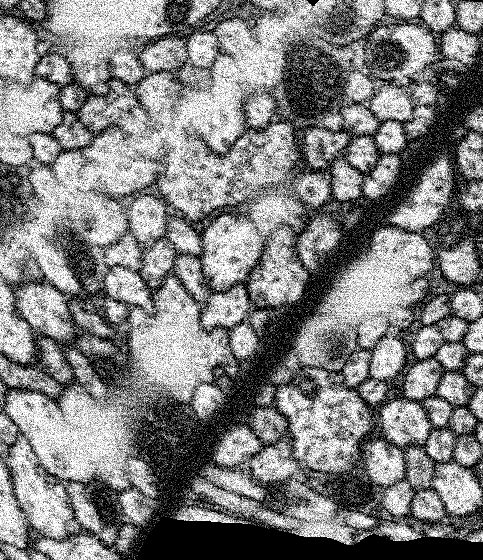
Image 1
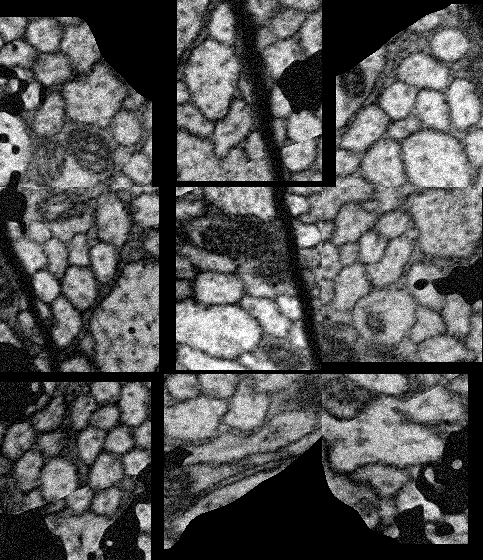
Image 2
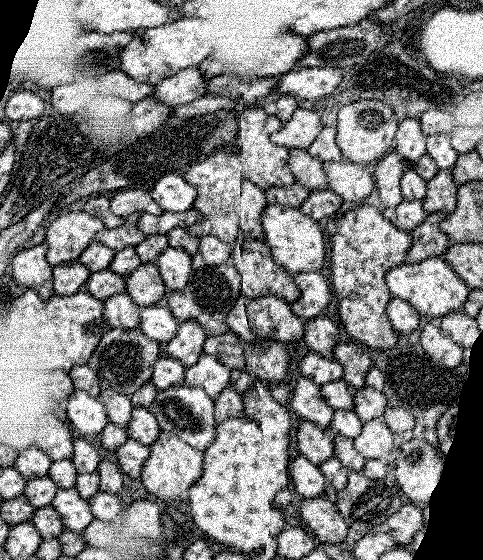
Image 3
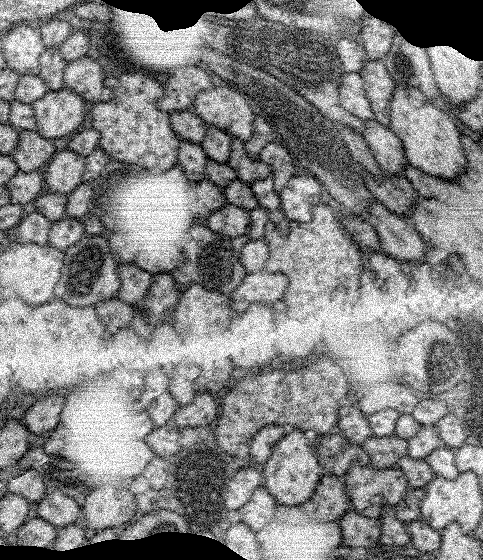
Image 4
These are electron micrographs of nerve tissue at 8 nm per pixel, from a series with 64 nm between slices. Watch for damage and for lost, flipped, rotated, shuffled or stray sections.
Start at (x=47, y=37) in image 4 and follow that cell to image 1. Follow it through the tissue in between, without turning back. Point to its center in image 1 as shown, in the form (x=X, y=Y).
(x=426, y=507)

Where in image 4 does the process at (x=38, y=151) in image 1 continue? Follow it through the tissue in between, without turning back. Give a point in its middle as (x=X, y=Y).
(x=443, y=462)

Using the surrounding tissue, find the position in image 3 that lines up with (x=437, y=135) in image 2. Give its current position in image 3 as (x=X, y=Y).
(x=442, y=309)

